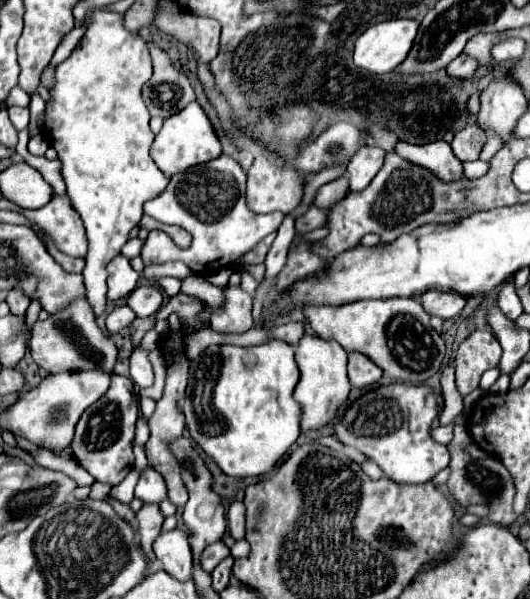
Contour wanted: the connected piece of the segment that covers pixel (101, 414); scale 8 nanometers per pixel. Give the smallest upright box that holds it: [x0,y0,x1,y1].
[70,375,138,485]

